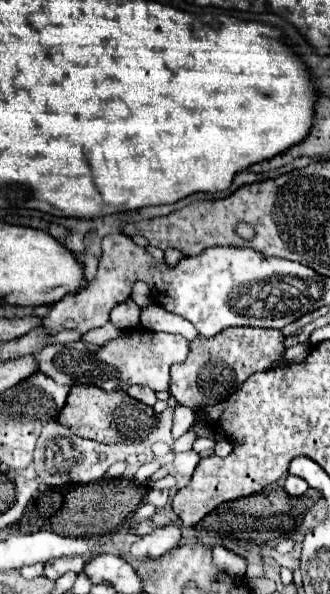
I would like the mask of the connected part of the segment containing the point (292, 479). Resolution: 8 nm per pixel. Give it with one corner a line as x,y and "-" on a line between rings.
287,476
283,488
285,488
285,492
287,492
289,496
301,496
301,494
305,494
305,490
309,488
309,484
307,484
305,480
301,480
299,476

